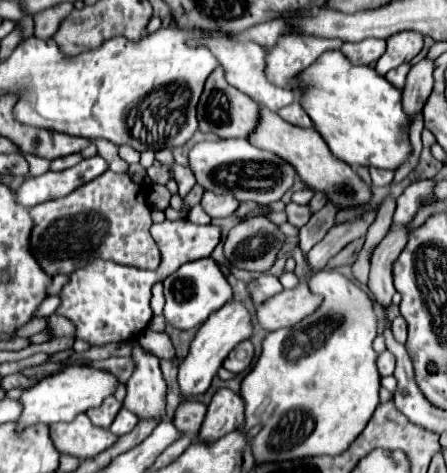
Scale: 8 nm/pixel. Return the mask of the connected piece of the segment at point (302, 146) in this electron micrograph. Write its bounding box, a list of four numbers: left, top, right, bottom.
[247,106,371,208]

